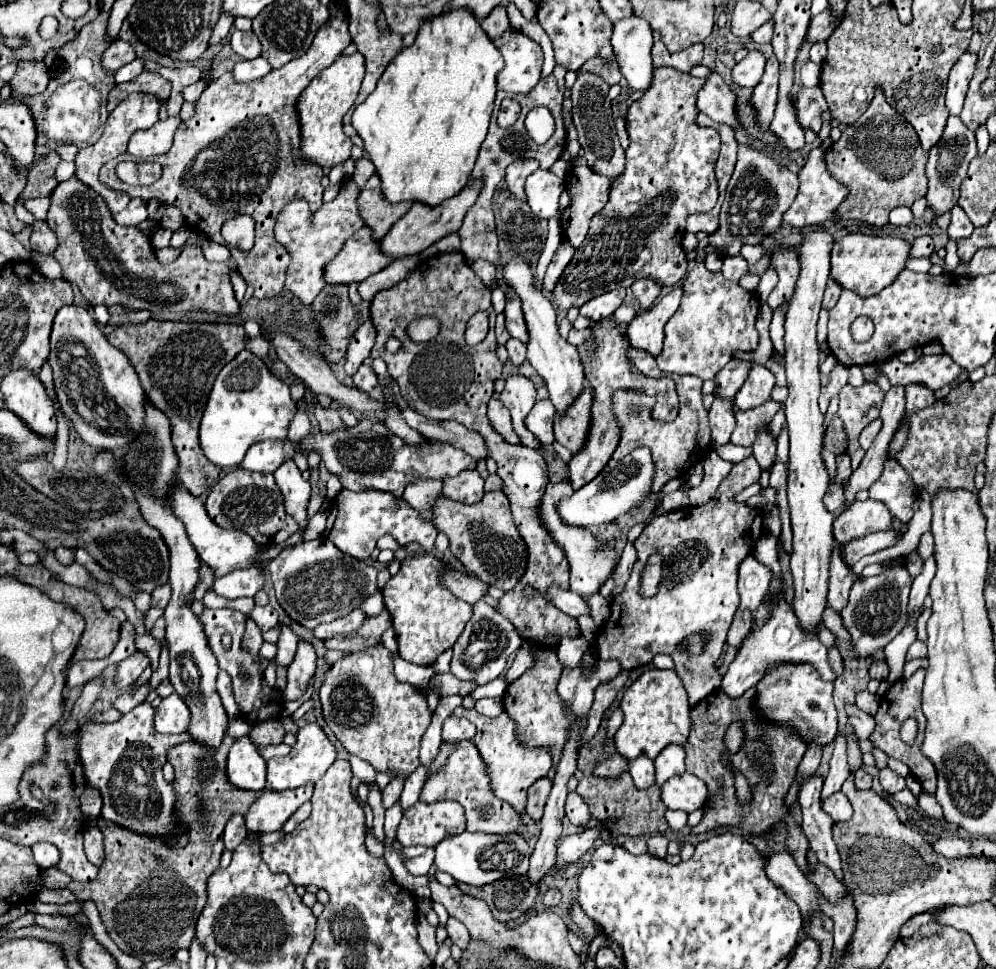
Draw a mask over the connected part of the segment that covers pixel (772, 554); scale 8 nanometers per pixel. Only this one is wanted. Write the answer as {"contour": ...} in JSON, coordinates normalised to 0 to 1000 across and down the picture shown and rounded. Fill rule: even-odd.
{"contour":[[[772,550],[767,551],[761,560],[759,560],[759,569],[757,569],[757,575],[771,583],[775,587],[775,591],[783,593],[783,580],[781,578],[780,571],[780,555],[773,552]]]}

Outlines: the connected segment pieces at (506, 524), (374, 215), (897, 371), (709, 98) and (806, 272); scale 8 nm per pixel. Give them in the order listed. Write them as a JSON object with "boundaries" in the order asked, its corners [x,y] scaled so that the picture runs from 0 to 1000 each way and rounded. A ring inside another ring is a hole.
{"boundaries":[[[[492,507],[482,515],[482,519],[476,521],[458,519],[442,511],[436,523],[436,531],[440,548],[450,554],[452,569],[464,579],[468,589],[500,608],[518,606],[528,589],[530,567],[520,550],[520,544],[516,542],[510,515],[504,507]]],[[[376,179],[361,195],[359,218],[365,232],[373,236],[373,247],[382,249],[392,234],[414,214],[414,209],[390,209],[382,197],[382,183]]],[[[950,364],[936,366],[936,368],[926,366],[924,370],[920,370],[914,377],[908,377],[898,368],[898,370],[888,373],[886,381],[896,397],[910,399],[914,395],[922,395],[936,404],[942,404],[942,401],[954,397],[966,383],[966,379],[962,379],[956,373],[956,368]]],[[[715,75],[713,79],[709,79],[709,84],[701,96],[699,108],[713,123],[717,123],[721,127],[729,127],[733,131],[739,131],[739,119],[737,119],[739,100],[721,75]]],[[[813,238],[807,243],[801,255],[803,286],[799,290],[797,307],[789,323],[789,387],[791,387],[791,412],[787,414],[791,445],[793,445],[793,474],[791,474],[791,519],[795,527],[795,548],[797,548],[797,571],[793,575],[793,587],[797,593],[797,633],[807,645],[807,649],[817,651],[825,643],[825,631],[829,626],[831,612],[831,577],[835,569],[835,538],[837,531],[827,523],[825,515],[831,507],[833,492],[825,474],[827,459],[827,428],[821,424],[823,387],[821,387],[821,364],[823,356],[819,352],[819,333],[823,323],[825,302],[829,298],[834,272],[833,262],[837,245],[831,238]]]]}

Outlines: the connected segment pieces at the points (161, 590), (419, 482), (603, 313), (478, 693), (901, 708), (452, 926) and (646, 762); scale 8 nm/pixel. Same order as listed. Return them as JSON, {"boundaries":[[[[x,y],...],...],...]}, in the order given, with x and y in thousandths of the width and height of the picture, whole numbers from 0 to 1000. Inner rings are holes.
{"boundaries":[[[[167,602],[167,604],[163,604],[163,606],[157,606],[155,610],[153,610],[153,626],[161,626],[161,628],[165,628],[167,624],[169,624],[169,620],[171,620],[171,614],[173,614],[173,610],[171,610],[171,604]]],[[[417,494],[410,499],[405,509],[405,514],[422,530],[428,538],[434,538],[434,524],[443,509],[445,498],[436,494]]],[[[618,298],[618,300],[606,302],[606,304],[590,311],[590,313],[586,313],[586,315],[582,317],[582,325],[590,327],[594,333],[598,333],[598,331],[614,325],[614,323],[624,315],[627,304],[629,304],[627,298]]],[[[500,699],[486,708],[480,708],[474,714],[474,719],[478,722],[490,719],[504,719],[510,709],[506,700]]],[[[922,690],[916,699],[904,701],[902,705],[896,707],[896,711],[884,721],[884,732],[878,740],[880,742],[880,754],[873,759],[873,765],[876,765],[878,771],[886,773],[892,781],[898,781],[898,783],[910,787],[914,798],[924,804],[926,814],[936,820],[940,816],[940,796],[938,796],[936,787],[924,775],[924,763],[926,763],[926,756],[928,756],[928,748],[930,748],[930,740],[926,736],[926,707],[928,707],[928,690]],[[910,742],[920,742],[922,744],[922,756],[920,756],[920,763],[918,763],[916,769],[910,769],[904,763],[904,750]]],[[[450,948],[448,961],[450,961],[450,967],[456,971],[456,975],[460,975],[462,979],[468,979],[468,977],[470,977],[470,973],[472,973],[472,963],[470,963],[470,959],[468,959],[462,950]]],[[[637,783],[633,792],[635,806],[641,814],[651,814],[653,810],[659,808],[657,804],[657,787],[653,783]]]]}

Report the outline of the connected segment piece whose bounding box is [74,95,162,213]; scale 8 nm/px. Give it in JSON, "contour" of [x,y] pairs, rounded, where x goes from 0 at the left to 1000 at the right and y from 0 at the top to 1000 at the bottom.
{"contour":[[[131,98],[129,102],[124,102],[124,104],[108,119],[104,139],[102,139],[94,150],[90,150],[90,152],[86,152],[86,154],[80,154],[78,160],[76,160],[76,164],[74,164],[74,168],[76,168],[76,176],[74,176],[76,185],[78,185],[80,189],[88,191],[90,195],[94,195],[94,197],[106,207],[106,214],[108,214],[112,220],[122,218],[122,216],[131,209],[131,205],[129,205],[129,201],[124,201],[124,199],[120,199],[120,197],[108,197],[108,195],[98,187],[98,176],[100,176],[100,172],[102,172],[106,166],[110,166],[110,164],[114,164],[114,162],[118,162],[120,158],[127,156],[129,143],[133,141],[133,137],[137,137],[139,133],[149,133],[149,131],[153,131],[153,129],[159,125],[159,112],[161,112],[161,108],[163,108],[163,104],[159,104],[155,98]]]}

